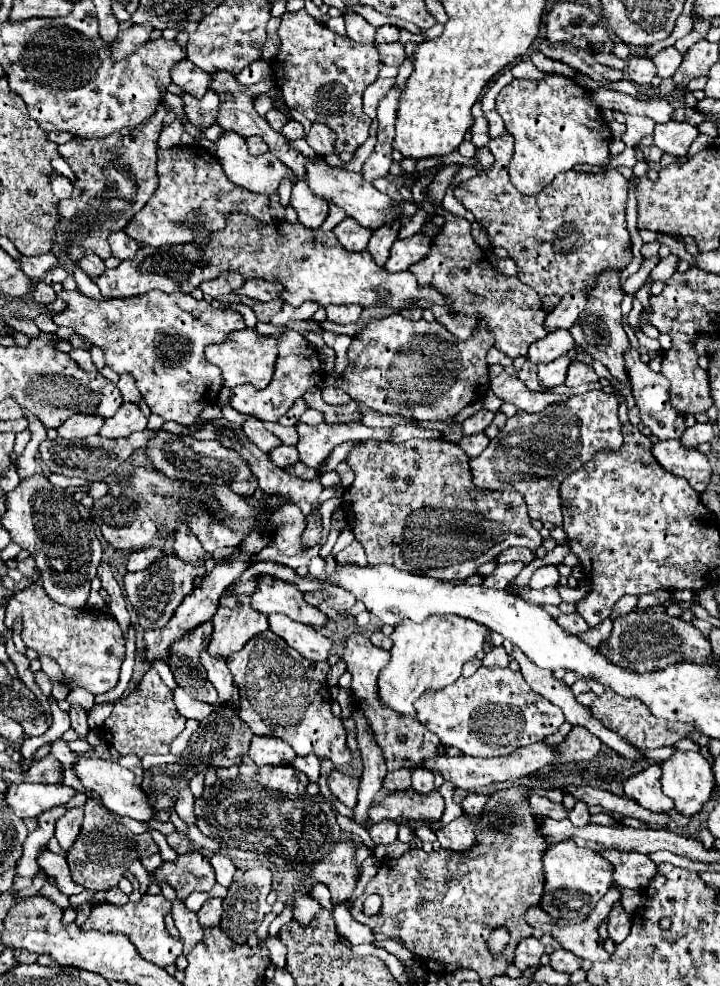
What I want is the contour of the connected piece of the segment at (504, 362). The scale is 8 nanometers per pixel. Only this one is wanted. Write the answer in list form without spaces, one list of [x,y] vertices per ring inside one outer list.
[[[491,348],[491,350],[487,352],[487,362],[489,362],[489,364],[501,364],[501,366],[509,366],[513,360],[511,360],[509,356],[505,356],[503,352],[499,352],[497,348]]]

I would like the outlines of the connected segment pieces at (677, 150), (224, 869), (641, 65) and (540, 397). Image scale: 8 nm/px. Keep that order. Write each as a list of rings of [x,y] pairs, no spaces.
[[[669,120],[665,124],[657,124],[655,132],[653,132],[655,146],[671,156],[677,156],[677,158],[687,154],[691,142],[697,136],[699,136],[697,126],[691,126],[687,122],[675,122],[675,120]]]
[[[215,854],[215,856],[211,858],[211,866],[213,866],[215,874],[217,874],[217,882],[219,882],[221,886],[229,888],[231,882],[233,882],[233,874],[235,874],[235,870],[237,870],[235,864],[231,862],[231,858],[227,858],[227,856],[223,856],[223,854]]]
[[[631,58],[629,66],[627,66],[627,74],[635,84],[651,84],[651,80],[655,78],[655,66],[651,60],[647,58]]]
[[[501,372],[497,378],[493,378],[489,388],[503,402],[515,404],[523,412],[541,412],[549,404],[561,402],[561,400],[567,398],[565,394],[555,394],[555,392],[543,392],[543,390],[533,392],[517,376],[511,376],[507,372]]]

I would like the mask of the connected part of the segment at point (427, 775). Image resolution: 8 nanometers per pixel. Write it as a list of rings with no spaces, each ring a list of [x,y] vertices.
[[[415,768],[411,770],[413,774],[413,790],[417,790],[419,794],[429,794],[431,790],[435,790],[435,778],[433,778],[433,772],[427,770],[427,768]]]

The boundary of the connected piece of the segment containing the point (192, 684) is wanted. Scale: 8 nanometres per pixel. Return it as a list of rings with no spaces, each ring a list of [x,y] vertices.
[[[211,622],[197,626],[183,642],[175,642],[175,646],[171,646],[169,668],[175,676],[175,682],[191,698],[195,698],[199,702],[215,704],[217,702],[217,690],[207,680],[207,674],[199,662],[199,650],[203,648],[203,634],[207,634],[207,640],[209,640]]]

